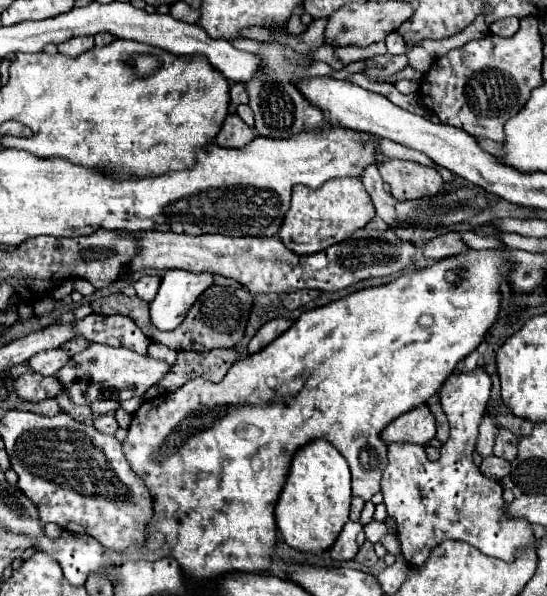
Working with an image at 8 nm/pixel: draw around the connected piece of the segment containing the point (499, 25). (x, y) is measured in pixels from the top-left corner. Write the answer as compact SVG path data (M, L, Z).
M506 17L500 21L494 21L494 25L490 25L490 31L498 37L512 37L520 27L520 19L516 17Z

